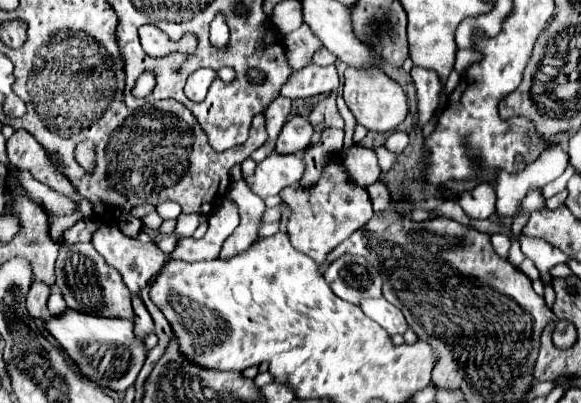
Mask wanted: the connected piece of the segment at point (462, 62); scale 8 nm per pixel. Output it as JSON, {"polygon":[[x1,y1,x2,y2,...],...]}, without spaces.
{"polygon":[[458,49,458,51,456,51,456,65,454,65,454,69,462,75,462,73,466,71,466,67,468,67,470,63,478,61,478,59,480,59,480,53,470,51,470,49]]}

